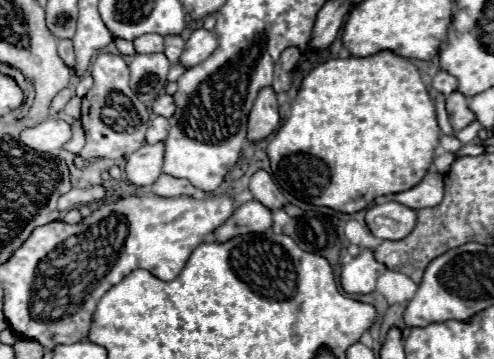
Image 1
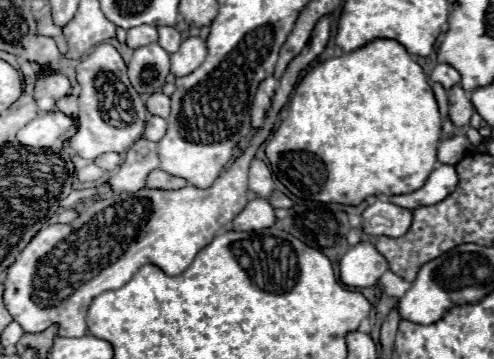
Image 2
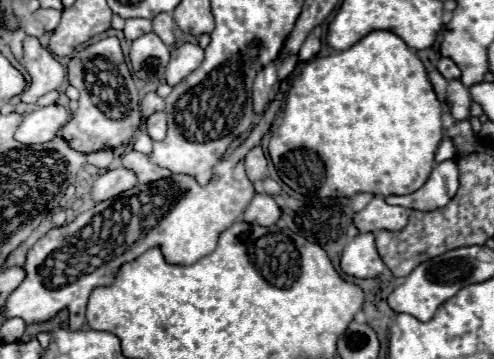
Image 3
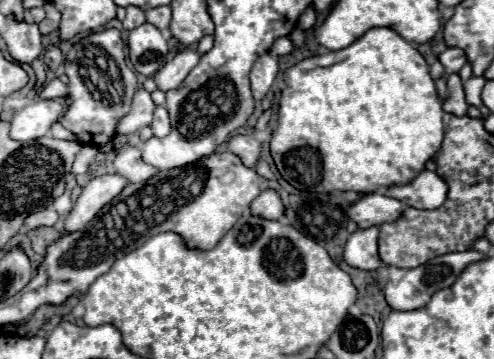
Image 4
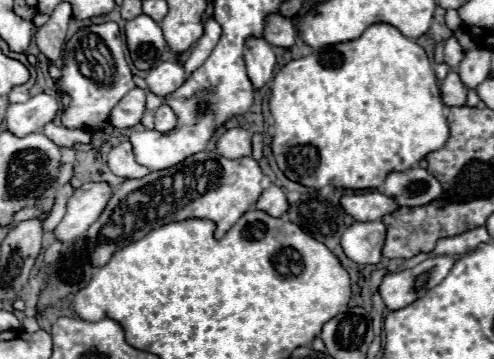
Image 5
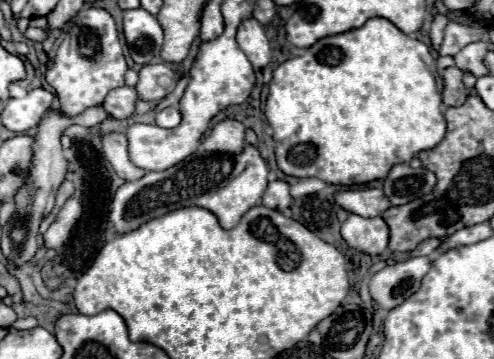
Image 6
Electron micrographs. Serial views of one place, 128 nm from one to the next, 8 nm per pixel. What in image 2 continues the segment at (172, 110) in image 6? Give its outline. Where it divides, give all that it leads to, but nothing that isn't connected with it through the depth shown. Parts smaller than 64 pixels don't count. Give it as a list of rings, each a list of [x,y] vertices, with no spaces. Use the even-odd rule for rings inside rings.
[[[152,116],[152,118],[146,122],[144,138],[152,140],[152,142],[158,142],[164,134],[166,134],[166,120],[160,118],[160,116]]]

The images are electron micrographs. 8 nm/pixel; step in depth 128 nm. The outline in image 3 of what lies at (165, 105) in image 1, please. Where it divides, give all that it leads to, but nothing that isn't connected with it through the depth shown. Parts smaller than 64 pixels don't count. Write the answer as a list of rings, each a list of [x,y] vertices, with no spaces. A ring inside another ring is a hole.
[[[148,92],[142,100],[142,114],[148,118],[154,112],[162,112],[164,110],[164,98],[160,98],[156,92]]]

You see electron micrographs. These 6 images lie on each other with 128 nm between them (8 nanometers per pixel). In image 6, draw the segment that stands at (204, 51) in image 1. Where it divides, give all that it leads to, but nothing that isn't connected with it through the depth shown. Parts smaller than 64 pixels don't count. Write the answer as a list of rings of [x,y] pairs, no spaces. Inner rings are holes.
[[[148,64],[142,66],[136,84],[138,96],[142,100],[158,102],[176,88],[176,74],[168,64]]]

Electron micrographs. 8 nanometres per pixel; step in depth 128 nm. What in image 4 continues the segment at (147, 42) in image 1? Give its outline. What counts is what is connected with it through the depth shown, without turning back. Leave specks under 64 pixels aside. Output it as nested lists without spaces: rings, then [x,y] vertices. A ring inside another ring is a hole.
[[[128,6],[126,8],[126,18],[124,18],[124,28],[126,30],[132,30],[132,28],[138,28],[140,24],[144,24],[146,22],[146,16],[144,16],[144,12],[140,10],[140,8],[136,8],[136,6]]]

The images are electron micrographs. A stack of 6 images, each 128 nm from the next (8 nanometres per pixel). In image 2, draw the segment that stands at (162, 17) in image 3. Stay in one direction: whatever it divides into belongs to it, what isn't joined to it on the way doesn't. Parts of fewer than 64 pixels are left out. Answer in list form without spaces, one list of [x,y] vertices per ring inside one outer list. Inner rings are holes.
[[[160,26],[160,28],[158,28],[158,34],[160,34],[158,44],[160,44],[160,46],[168,52],[168,54],[172,54],[172,52],[176,52],[176,50],[180,48],[182,38],[180,38],[180,32],[178,32],[176,28],[170,28],[170,26]]]

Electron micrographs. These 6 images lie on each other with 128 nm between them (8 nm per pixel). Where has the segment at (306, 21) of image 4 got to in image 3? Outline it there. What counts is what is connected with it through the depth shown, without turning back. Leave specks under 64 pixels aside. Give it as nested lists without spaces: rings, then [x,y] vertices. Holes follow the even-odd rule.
[[[314,28],[298,52],[298,64],[312,60],[320,52],[320,46],[322,46],[320,38],[322,38],[322,28]]]

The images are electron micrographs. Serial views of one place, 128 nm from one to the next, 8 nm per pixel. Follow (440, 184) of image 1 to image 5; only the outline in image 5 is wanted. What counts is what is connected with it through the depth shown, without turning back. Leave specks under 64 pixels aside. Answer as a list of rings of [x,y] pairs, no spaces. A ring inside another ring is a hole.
[[[410,168],[406,172],[392,172],[382,192],[392,196],[400,206],[424,206],[440,198],[440,182],[424,168]]]

